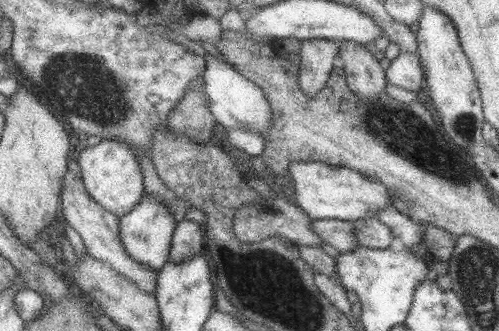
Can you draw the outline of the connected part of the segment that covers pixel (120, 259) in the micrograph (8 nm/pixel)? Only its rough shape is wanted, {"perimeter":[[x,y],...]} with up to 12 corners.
{"perimeter":[[68,170],[61,213],[90,255],[154,293],[158,271],[119,237],[119,217]]}

